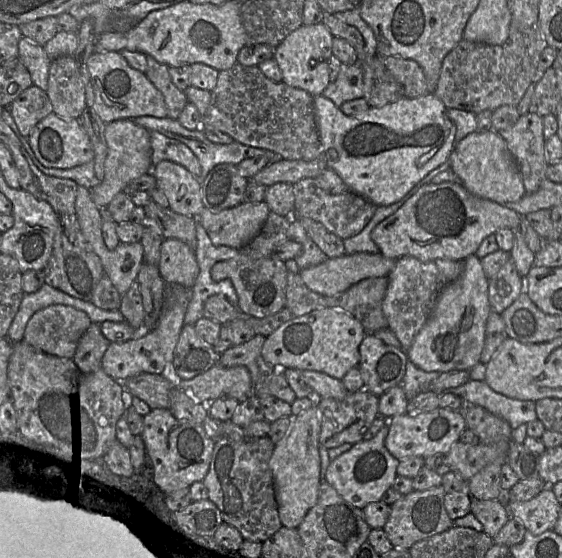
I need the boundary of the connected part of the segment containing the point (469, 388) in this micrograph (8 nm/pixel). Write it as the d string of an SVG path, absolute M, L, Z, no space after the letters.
M469 379L466 383L446 389L444 392L460 396L467 406L481 406L506 420L512 430L521 424L537 420L536 402L517 400L494 391L486 381Z

